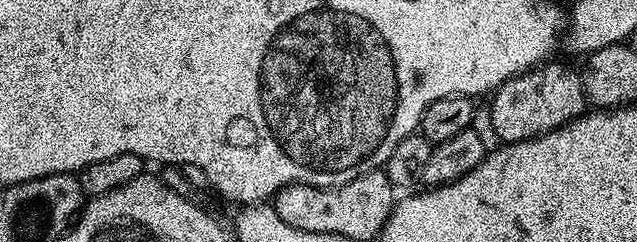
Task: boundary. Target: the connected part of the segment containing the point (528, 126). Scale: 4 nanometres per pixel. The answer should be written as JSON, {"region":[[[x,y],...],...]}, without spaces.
{"region":[[[546,61],[532,70],[516,74],[493,91],[493,103],[488,103],[487,109],[491,124],[495,124],[495,132],[502,143],[538,138],[541,134],[569,125],[574,118],[586,113],[587,103],[580,73],[561,62],[553,61]]]}

